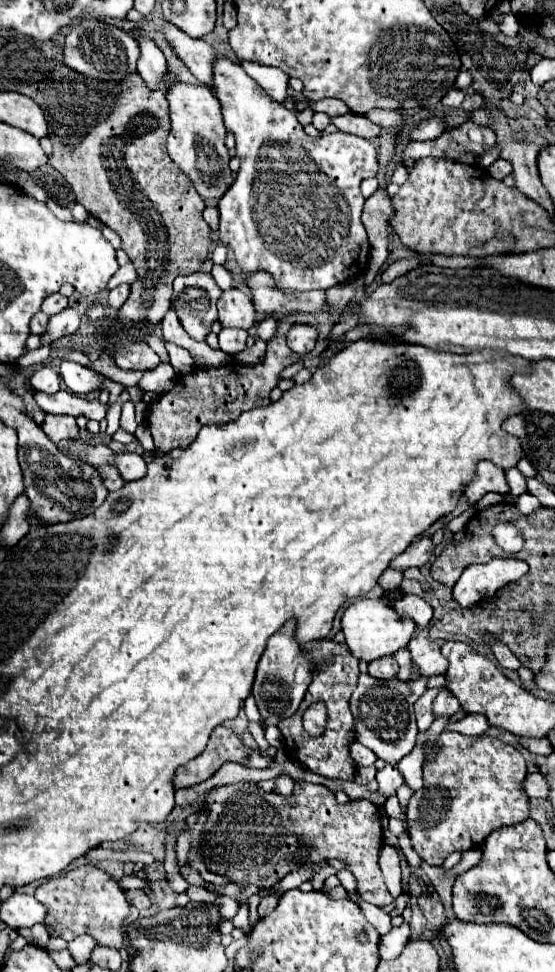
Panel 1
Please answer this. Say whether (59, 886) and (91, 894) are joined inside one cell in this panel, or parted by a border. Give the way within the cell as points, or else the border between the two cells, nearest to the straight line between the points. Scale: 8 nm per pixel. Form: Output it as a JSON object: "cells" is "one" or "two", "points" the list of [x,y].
{"cells":"one","points":[[75,889]]}

